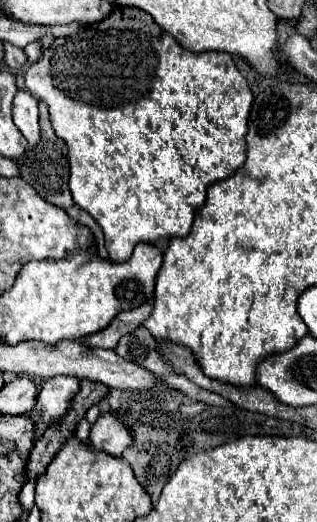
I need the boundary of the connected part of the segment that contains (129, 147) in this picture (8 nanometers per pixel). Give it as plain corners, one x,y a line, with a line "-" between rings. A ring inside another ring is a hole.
89,28
89,30
77,32
67,38
57,38
49,48
45,48
41,60
37,64
31,64
29,70
25,72
25,86
33,96
37,96
39,100
43,100
47,104
49,116
51,116
51,126
53,126
55,134
61,140
65,140
65,144
69,148
69,168
71,168
69,188
71,188
73,200
85,212
89,212
95,218
95,222
101,226
101,230
105,234
105,248
113,262
125,262
131,256
135,244
139,244
139,242
153,244
161,238
169,240
173,236
187,236
187,232
191,230
195,212
205,204
207,188
217,180
233,176
233,172
237,168
241,168
245,162
245,154
247,154
245,134
247,134
247,120
249,120
249,110
251,110
251,102
253,102
253,92
249,90
247,80
241,76
241,72
237,70
237,66
229,54
189,52
189,50
181,48
181,44
175,42
175,38
171,34
163,34
163,36
155,38
155,46
153,46
153,38
143,32

